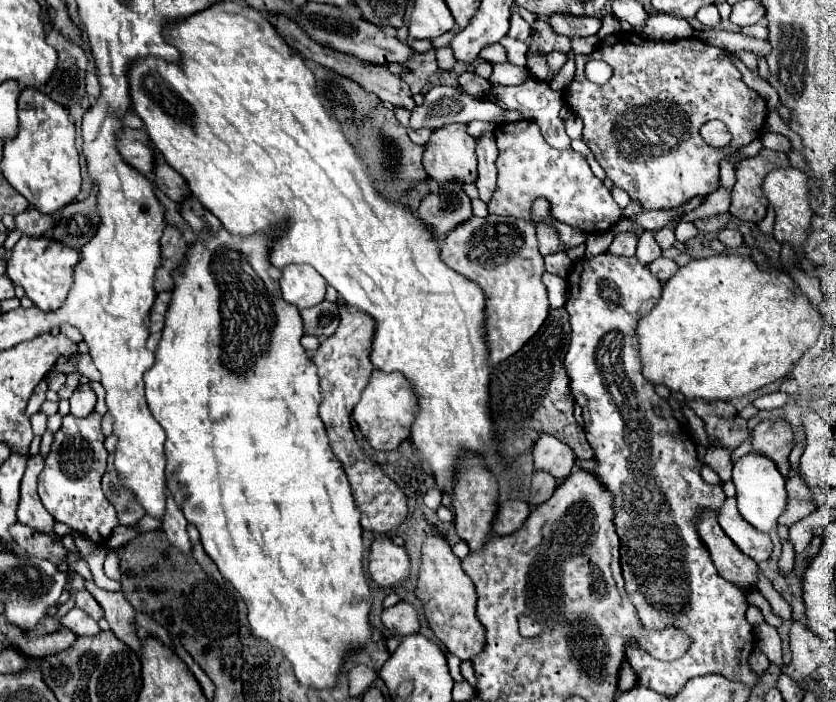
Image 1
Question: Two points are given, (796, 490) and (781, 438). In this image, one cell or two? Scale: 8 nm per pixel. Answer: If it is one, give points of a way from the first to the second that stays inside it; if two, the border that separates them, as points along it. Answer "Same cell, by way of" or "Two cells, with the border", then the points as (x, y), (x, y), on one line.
Two cells, with the border (786, 478), (789, 476), (790, 473), (790, 463), (788, 458), (791, 454), (791, 451), (794, 449), (796, 443)

